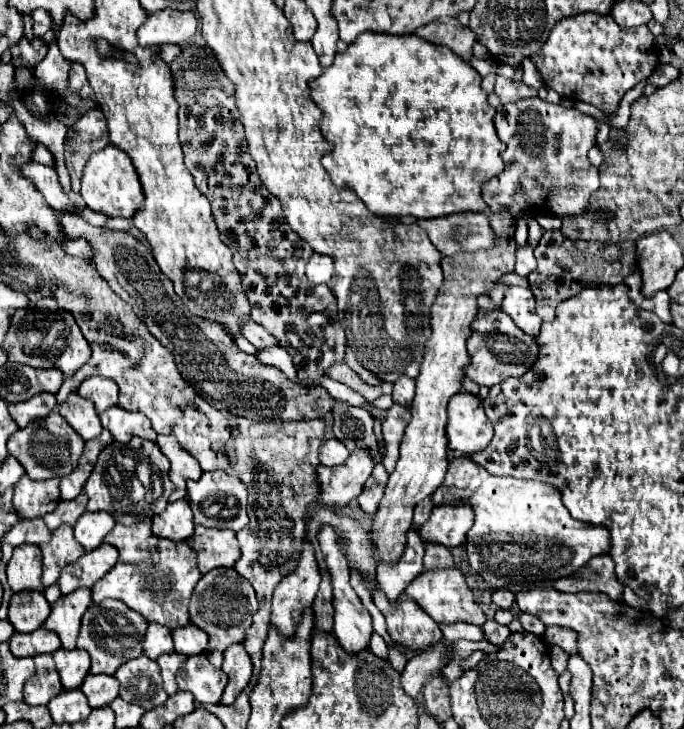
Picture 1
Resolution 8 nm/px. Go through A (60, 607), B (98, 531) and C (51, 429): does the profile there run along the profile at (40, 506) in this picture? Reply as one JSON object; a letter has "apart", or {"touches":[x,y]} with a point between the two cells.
{"A":"apart","B":"apart","C":{"touches":[41,479]}}

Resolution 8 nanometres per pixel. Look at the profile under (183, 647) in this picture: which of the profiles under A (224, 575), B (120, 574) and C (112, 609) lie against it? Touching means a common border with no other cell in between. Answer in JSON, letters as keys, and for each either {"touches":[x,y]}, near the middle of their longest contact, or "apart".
{"A":{"touches":[204,633]},"B":{"touches":[180,627]},"C":"apart"}

